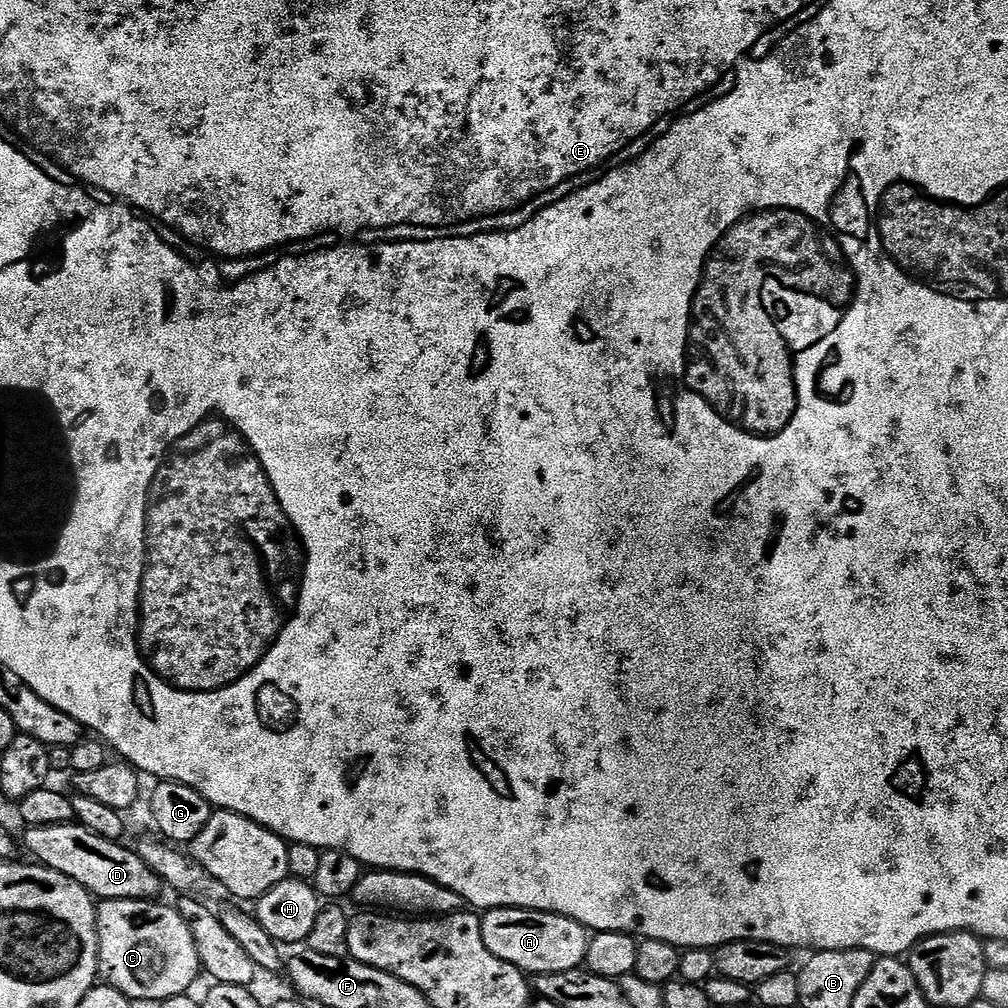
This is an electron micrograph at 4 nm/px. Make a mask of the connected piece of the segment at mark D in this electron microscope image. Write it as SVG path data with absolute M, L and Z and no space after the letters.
M75 822L66 824L34 825L25 827L24 844L28 847L28 852L33 861L37 864L45 864L50 870L58 870L66 874L66 878L74 878L87 892L91 892L93 897L100 900L117 900L118 898L130 898L131 900L155 900L161 894L162 881L150 866L139 856L136 850L131 847L123 848L123 843L107 840L90 830L86 830Z

